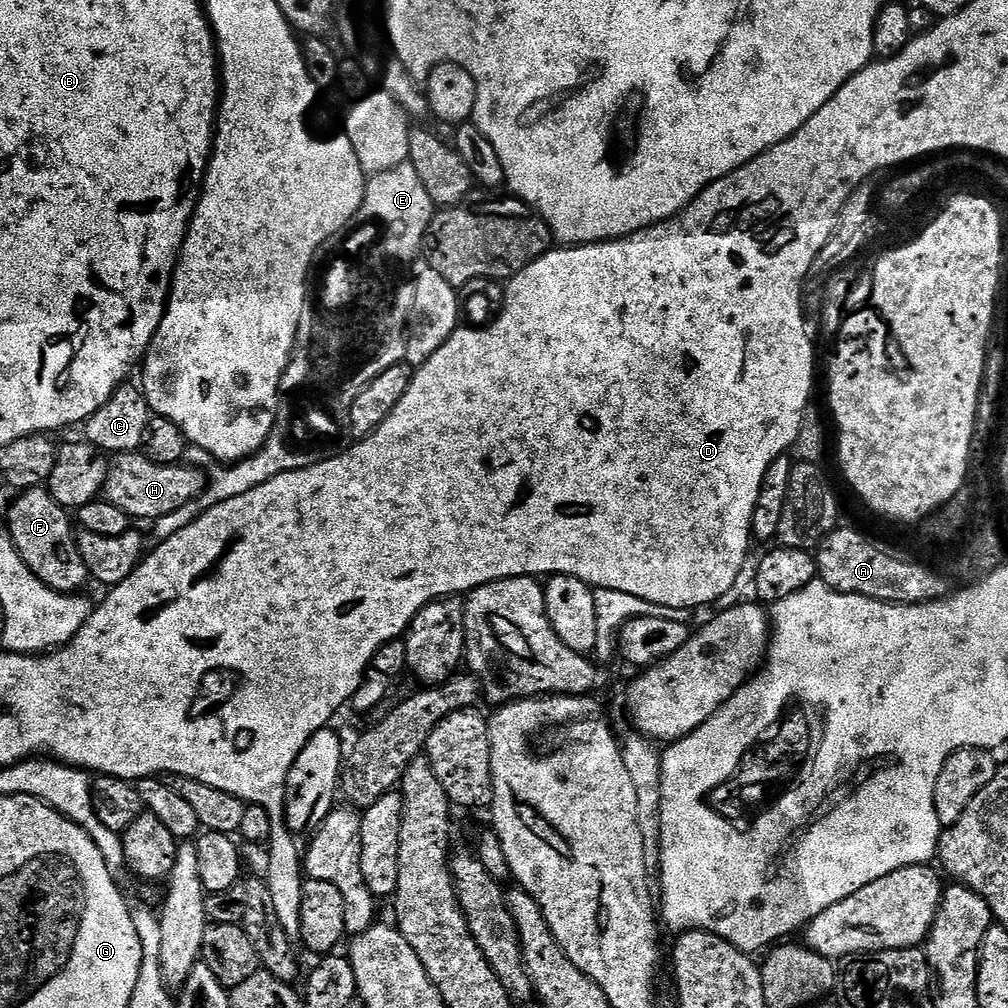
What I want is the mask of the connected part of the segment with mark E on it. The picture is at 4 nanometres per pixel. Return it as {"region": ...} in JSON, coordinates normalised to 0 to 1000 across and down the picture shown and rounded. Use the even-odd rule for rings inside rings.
{"region":[[[408,161],[366,174],[361,184],[358,206],[361,207],[361,214],[381,214],[381,218],[389,222],[389,234],[397,234],[397,238],[393,238],[393,242],[397,242],[397,254],[405,254],[409,246],[422,245],[431,203],[423,185],[419,183],[419,177],[415,177],[415,169],[411,169]]]}

